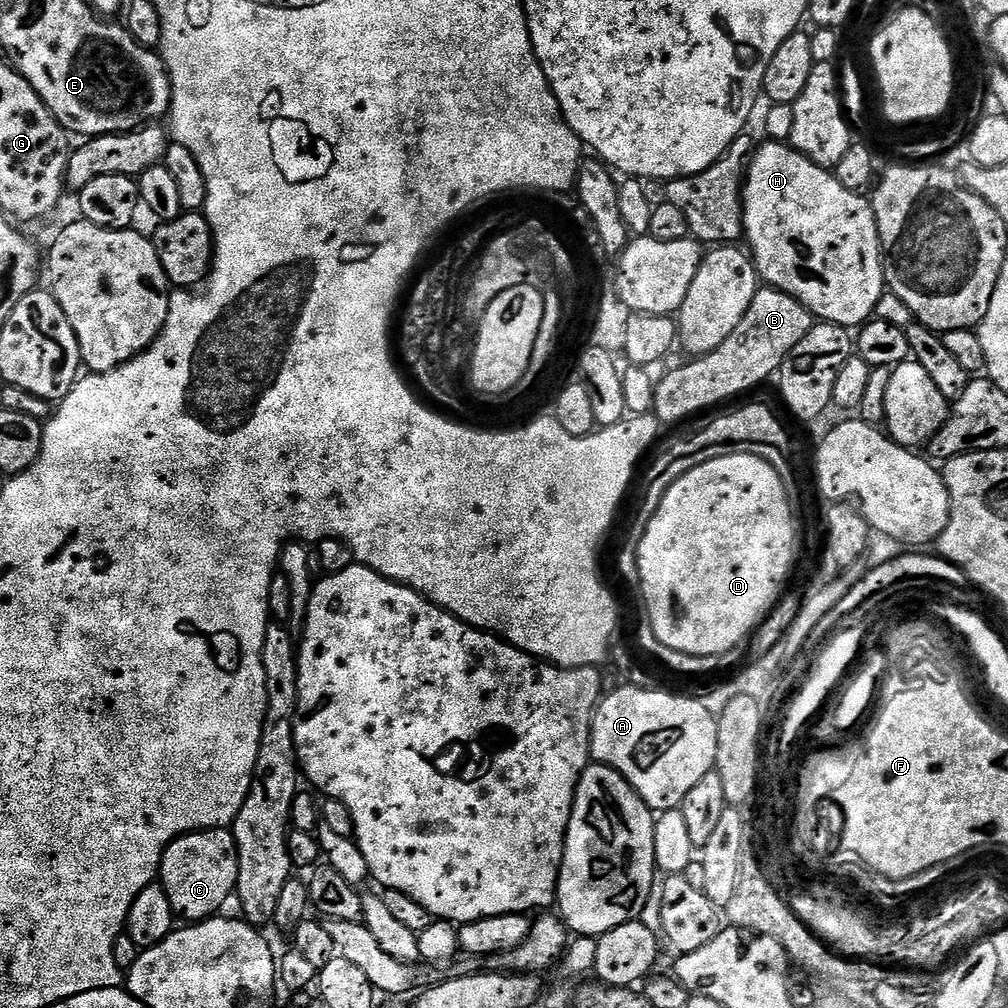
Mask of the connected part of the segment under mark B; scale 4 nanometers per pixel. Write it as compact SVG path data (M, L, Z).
M761 287L754 302L750 302L750 310L746 310L742 322L734 326L734 334L730 334L722 346L705 356L689 359L689 364L678 365L655 381L652 412L656 419L664 426L680 424L695 412L704 412L723 400L732 400L771 376L773 379L790 350L810 334L813 323L812 311L802 306L802 302L777 288Z

